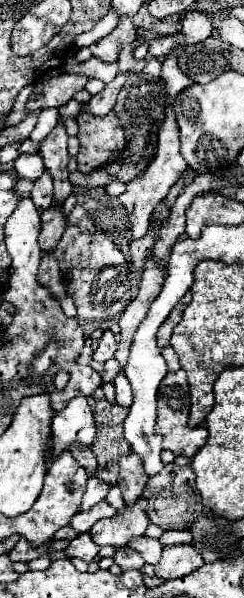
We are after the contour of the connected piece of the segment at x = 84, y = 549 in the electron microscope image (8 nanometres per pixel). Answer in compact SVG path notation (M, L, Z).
M79 534L75 540L69 542L69 546L65 548L65 556L67 558L81 558L85 562L95 560L95 556L99 554L99 546L91 540L89 534Z

